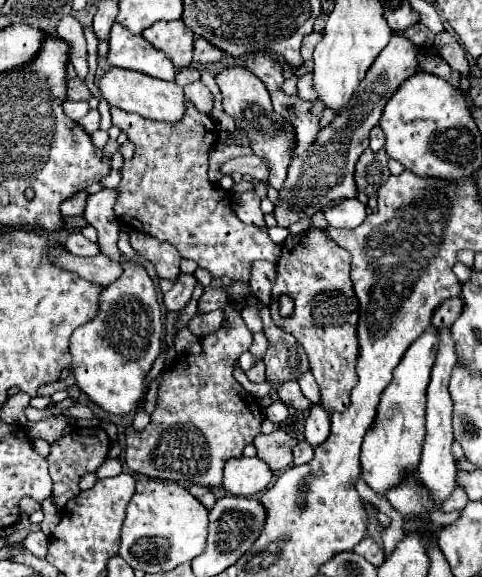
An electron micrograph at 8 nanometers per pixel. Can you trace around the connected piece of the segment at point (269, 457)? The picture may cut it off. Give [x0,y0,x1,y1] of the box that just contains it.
[254,429,296,471]

